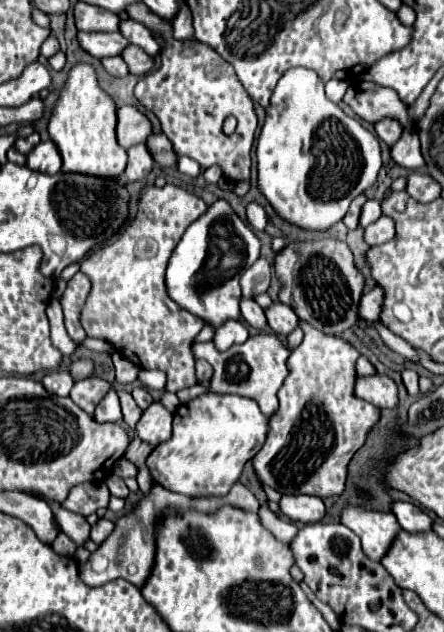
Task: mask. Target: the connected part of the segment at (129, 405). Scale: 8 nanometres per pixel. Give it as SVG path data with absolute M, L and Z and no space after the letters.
M117 389L117 395L119 395L119 399L121 399L123 421L125 421L125 423L127 423L131 429L135 429L137 419L141 419L141 409L139 409L139 407L137 407L137 403L133 401L131 393L127 393L125 389Z

